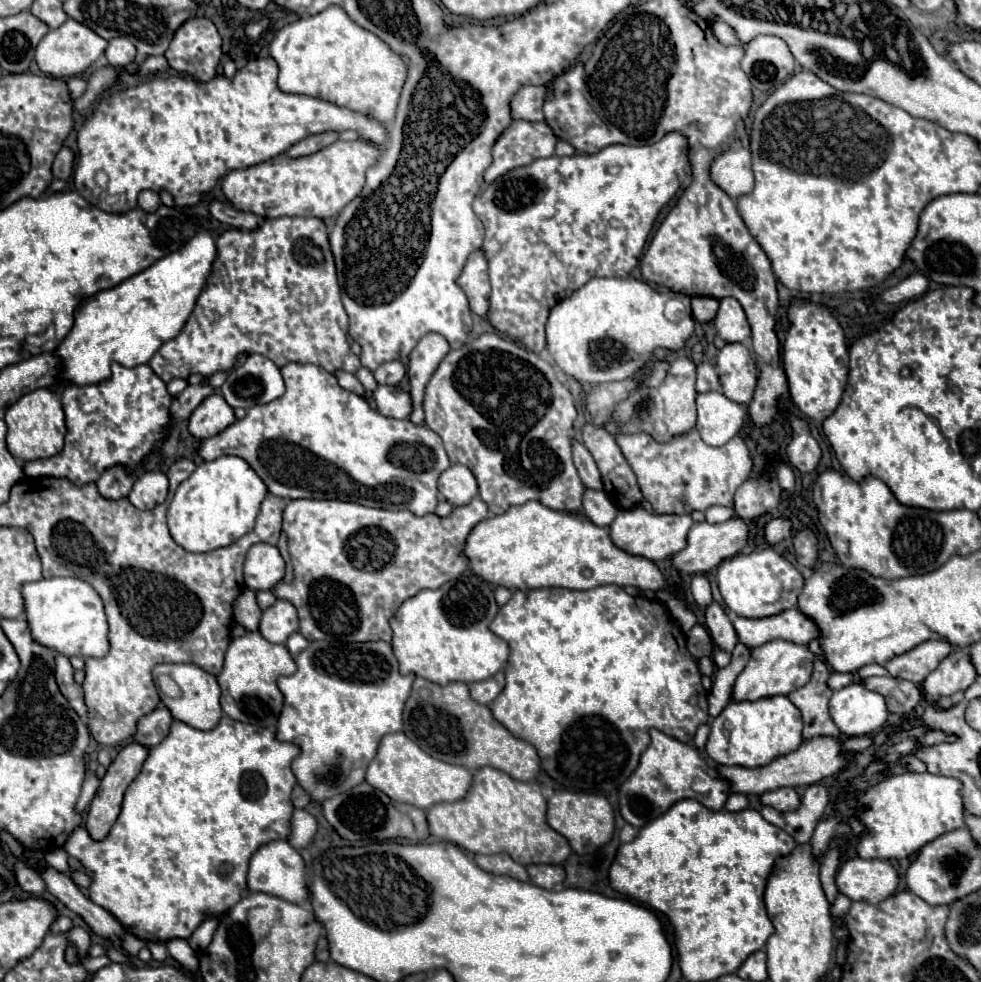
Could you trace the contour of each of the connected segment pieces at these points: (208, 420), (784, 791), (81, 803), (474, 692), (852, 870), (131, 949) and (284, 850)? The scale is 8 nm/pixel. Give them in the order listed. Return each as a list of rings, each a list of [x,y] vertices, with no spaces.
[[[210,394],[204,398],[204,402],[192,412],[188,430],[192,432],[194,438],[210,438],[220,434],[224,428],[228,428],[232,422],[236,422],[234,408],[220,398],[220,394]]]
[[[780,788],[780,790],[770,790],[760,796],[760,802],[764,806],[772,806],[778,812],[788,812],[796,810],[800,806],[800,796],[796,794],[794,788]]]
[[[88,772],[86,774],[86,780],[84,780],[84,786],[82,786],[82,794],[80,794],[78,804],[76,804],[76,810],[78,812],[82,812],[90,804],[90,800],[94,798],[94,794],[98,790],[98,784],[100,784],[100,778],[94,772]]]
[[[498,672],[496,676],[492,676],[492,678],[488,678],[488,680],[470,684],[470,698],[472,698],[474,702],[478,702],[478,704],[490,706],[492,700],[500,694],[502,688],[504,688],[504,674]]]
[[[844,860],[836,874],[838,890],[850,900],[880,904],[898,886],[898,874],[886,860]]]
[[[126,934],[126,936],[122,938],[122,948],[124,948],[124,952],[126,952],[128,956],[138,956],[140,948],[144,948],[144,946],[146,946],[146,942],[140,940],[140,938],[136,938],[134,934]]]
[[[274,840],[274,842],[260,846],[260,850],[256,850],[256,854],[250,858],[248,888],[252,892],[266,892],[266,894],[278,896],[278,898],[294,902],[294,904],[308,900],[302,856],[286,840]]]

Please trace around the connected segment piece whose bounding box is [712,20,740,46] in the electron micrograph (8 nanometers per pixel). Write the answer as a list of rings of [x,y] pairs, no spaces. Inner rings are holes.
[[[720,20],[712,24],[712,32],[714,32],[714,36],[716,36],[722,44],[726,44],[726,46],[730,46],[730,44],[740,44],[738,38],[736,38],[736,34],[734,34],[734,30],[732,30],[728,24],[720,22]]]

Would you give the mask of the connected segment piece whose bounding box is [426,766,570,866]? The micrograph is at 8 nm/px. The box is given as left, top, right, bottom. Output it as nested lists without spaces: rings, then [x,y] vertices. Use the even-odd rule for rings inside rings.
[[[496,768],[474,772],[468,794],[458,802],[434,804],[428,812],[430,834],[474,854],[506,852],[522,866],[562,864],[570,854],[568,840],[546,824],[546,800],[536,782],[518,782]]]

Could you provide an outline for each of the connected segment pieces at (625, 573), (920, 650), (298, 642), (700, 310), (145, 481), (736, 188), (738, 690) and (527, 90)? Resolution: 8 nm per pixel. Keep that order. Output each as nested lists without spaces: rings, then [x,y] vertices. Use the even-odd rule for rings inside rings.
[[[540,502],[510,506],[500,516],[480,520],[466,538],[464,556],[476,576],[512,592],[532,588],[590,590],[604,584],[616,584],[652,592],[670,590],[676,598],[686,600],[684,590],[678,584],[670,586],[652,560],[630,556],[616,548],[608,536],[608,528],[598,528],[576,514],[550,510]]]
[[[944,640],[922,642],[920,646],[908,650],[908,654],[900,654],[886,662],[884,668],[892,678],[902,678],[908,682],[916,682],[916,686],[920,686],[922,680],[952,652],[954,648],[948,646],[948,642]]]
[[[294,632],[288,640],[286,640],[286,648],[288,648],[288,652],[294,656],[294,654],[298,654],[300,650],[304,650],[308,646],[308,640],[300,634],[300,632]]]
[[[694,296],[692,298],[692,314],[698,322],[712,322],[718,310],[718,300],[710,296]]]
[[[144,472],[140,478],[134,482],[132,492],[128,494],[128,500],[138,508],[138,510],[150,510],[166,500],[168,494],[168,478],[164,472]]]
[[[736,148],[720,154],[710,166],[710,178],[720,186],[732,200],[750,194],[754,186],[750,150]]]
[[[772,640],[758,648],[752,648],[752,656],[746,668],[740,672],[732,686],[732,702],[754,702],[770,696],[788,696],[790,692],[804,686],[812,674],[814,654],[806,650],[806,644],[792,644],[786,640]]]
[[[522,86],[512,98],[512,118],[540,122],[544,120],[542,104],[548,96],[548,86]]]

